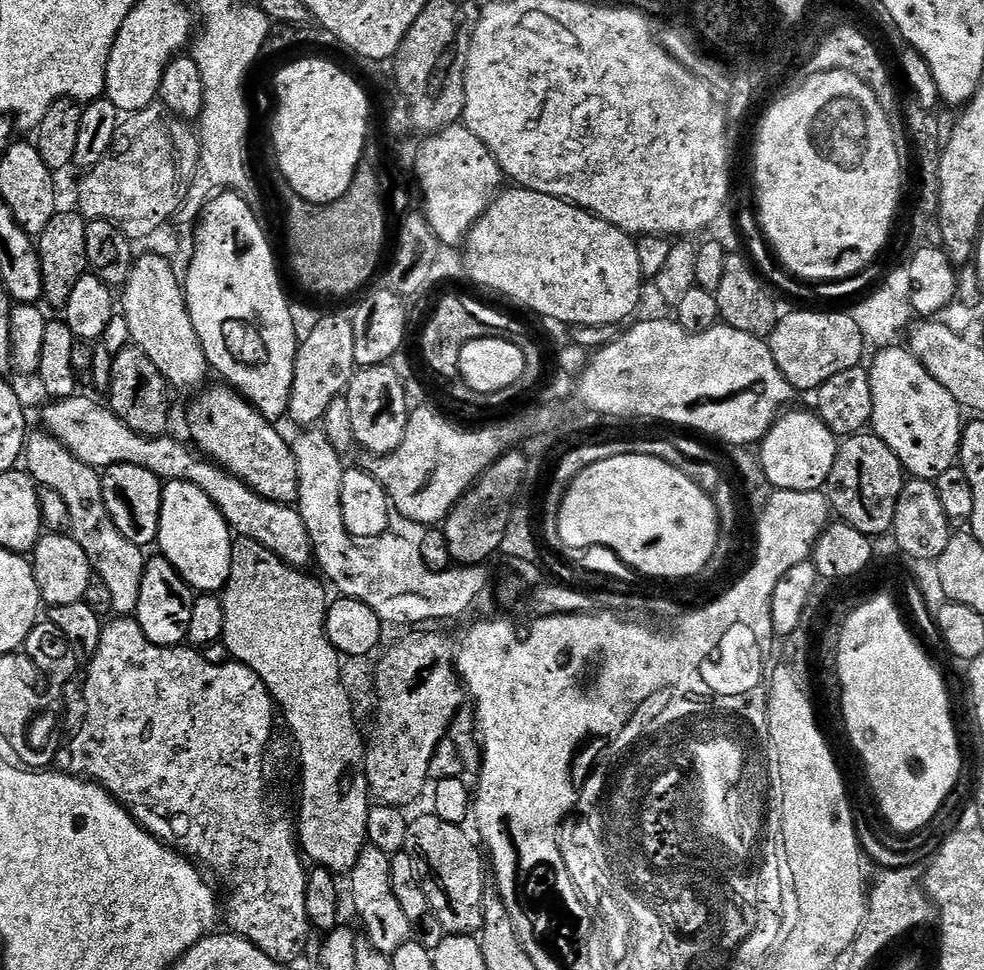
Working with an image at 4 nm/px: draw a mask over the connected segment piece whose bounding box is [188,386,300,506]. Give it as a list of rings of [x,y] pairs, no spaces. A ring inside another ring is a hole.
[[[205,387],[199,393],[201,396],[189,406],[191,443],[209,460],[225,468],[231,476],[238,477],[262,498],[275,504],[295,505],[300,479],[292,444],[284,441],[283,434],[272,425],[275,423],[245,400],[235,388],[223,387]]]

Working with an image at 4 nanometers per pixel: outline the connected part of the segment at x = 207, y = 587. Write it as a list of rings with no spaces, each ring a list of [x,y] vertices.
[[[170,480],[164,484],[159,551],[197,593],[216,594],[227,584],[232,565],[233,539],[233,529],[228,527],[216,503],[201,488],[185,480]]]

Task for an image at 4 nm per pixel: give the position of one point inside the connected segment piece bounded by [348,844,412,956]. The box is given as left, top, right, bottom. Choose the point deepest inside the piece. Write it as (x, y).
(386, 925)

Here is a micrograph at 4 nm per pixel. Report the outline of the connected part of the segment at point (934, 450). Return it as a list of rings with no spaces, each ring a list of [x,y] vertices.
[[[904,346],[879,349],[868,368],[870,394],[872,395],[871,431],[879,436],[904,465],[905,473],[918,480],[936,482],[939,476],[950,470],[957,463],[960,455],[960,438],[962,435],[962,409],[954,394],[946,390],[928,371],[920,365],[920,359],[912,355]]]

